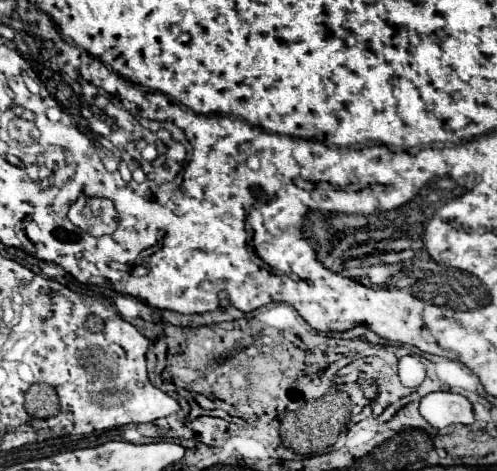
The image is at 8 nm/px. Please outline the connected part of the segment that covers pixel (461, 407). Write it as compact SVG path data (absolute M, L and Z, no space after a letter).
M433 392L421 398L421 416L433 426L433 428L445 428L451 424L473 424L473 404L453 392Z

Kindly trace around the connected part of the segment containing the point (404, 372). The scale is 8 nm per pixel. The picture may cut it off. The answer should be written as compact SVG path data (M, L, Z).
M403 356L399 360L399 380L407 388L417 388L425 380L425 366L417 356Z

